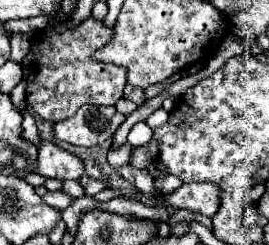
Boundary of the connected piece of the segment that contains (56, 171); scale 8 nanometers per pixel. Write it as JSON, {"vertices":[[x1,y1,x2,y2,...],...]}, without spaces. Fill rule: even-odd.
{"vertices":[[43,141,35,173,47,179,79,179,81,175,85,175,85,169,77,155,67,153,57,145]]}

